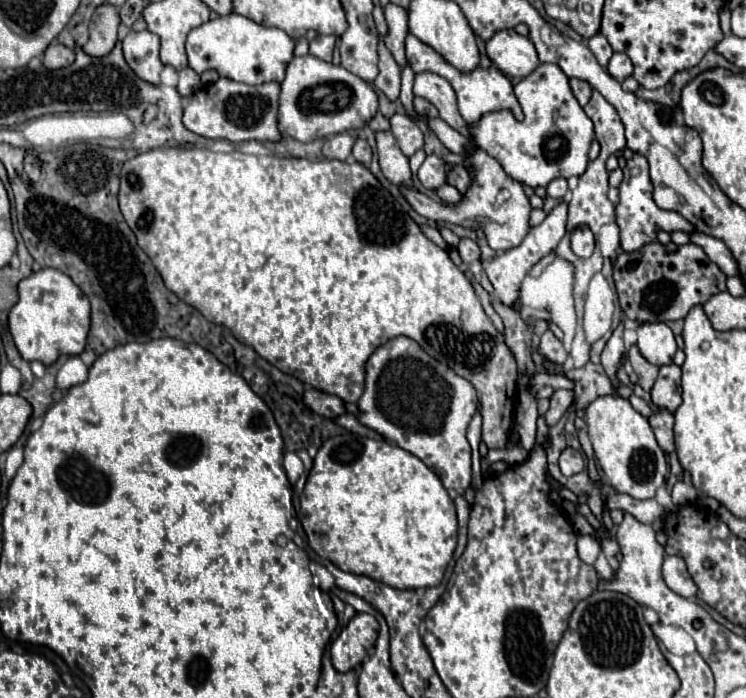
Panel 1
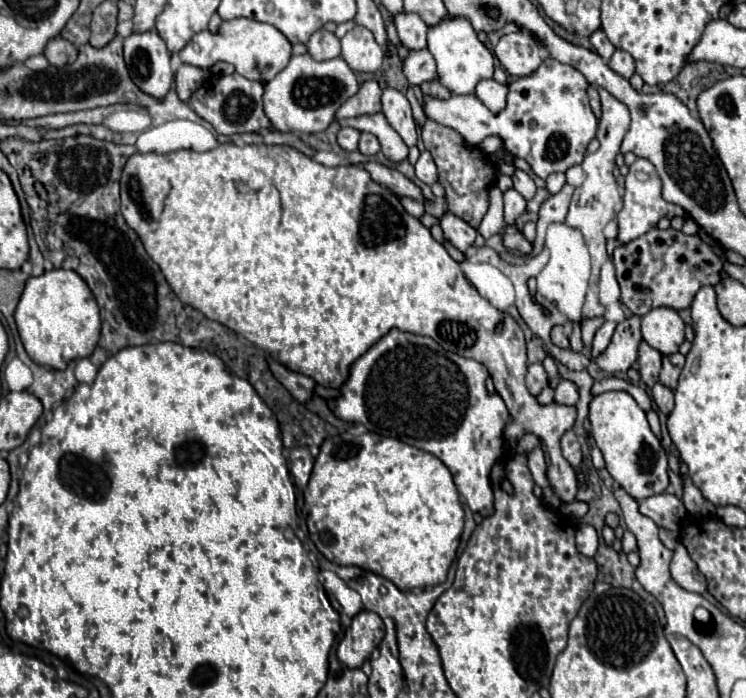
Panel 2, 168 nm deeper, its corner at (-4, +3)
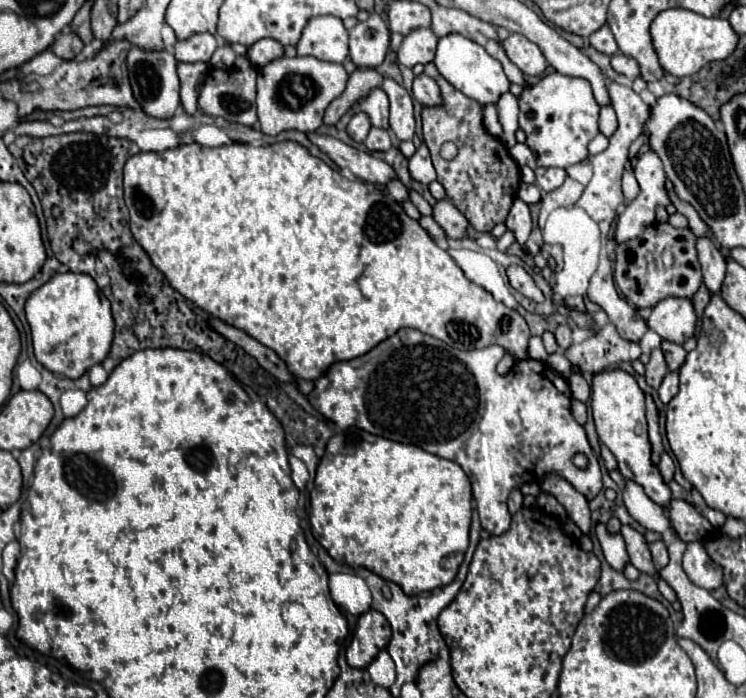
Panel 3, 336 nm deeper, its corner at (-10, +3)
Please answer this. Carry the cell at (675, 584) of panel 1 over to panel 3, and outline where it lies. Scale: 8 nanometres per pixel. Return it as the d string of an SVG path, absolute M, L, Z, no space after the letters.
M688 543L688 549L684 553L684 571L690 577L690 581L698 587L704 587L708 591L718 589L724 583L724 571L718 563L714 563L702 543Z

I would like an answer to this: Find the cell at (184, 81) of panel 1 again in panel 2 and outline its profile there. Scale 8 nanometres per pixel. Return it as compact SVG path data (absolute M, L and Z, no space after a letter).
M182 63L178 67L178 71L176 71L176 91L178 91L178 97L182 101L188 101L188 97L196 89L200 89L206 79L208 79L208 71L206 69L200 69L200 67Z

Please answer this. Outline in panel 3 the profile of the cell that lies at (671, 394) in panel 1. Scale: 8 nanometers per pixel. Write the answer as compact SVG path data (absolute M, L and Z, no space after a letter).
M662 341L662 351L664 351L664 357L666 357L666 365L670 371L678 371L680 365L684 363L686 359L686 351L682 345L676 345L676 343L670 343L670 341Z

